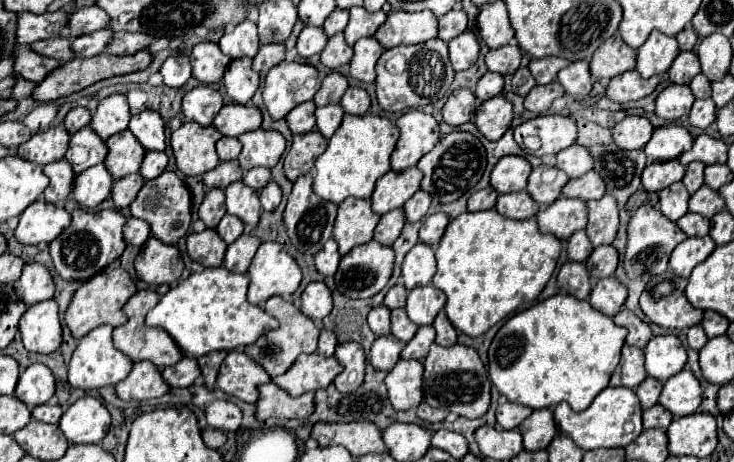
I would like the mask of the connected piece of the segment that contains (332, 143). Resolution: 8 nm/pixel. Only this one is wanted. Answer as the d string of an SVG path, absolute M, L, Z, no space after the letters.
M345 114L339 130L331 136L327 150L315 162L315 194L335 204L341 204L349 196L371 198L377 178L391 170L389 156L397 144L397 138L397 126L383 116Z

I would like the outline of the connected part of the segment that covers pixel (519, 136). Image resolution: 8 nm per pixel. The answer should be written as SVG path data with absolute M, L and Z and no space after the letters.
M543 114L515 128L515 140L523 150L527 150L523 144L525 136L539 136L541 148L531 154L541 158L569 148L577 138L577 124L567 114Z

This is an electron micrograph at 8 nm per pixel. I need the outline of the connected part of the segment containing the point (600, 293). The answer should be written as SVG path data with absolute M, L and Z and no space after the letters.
M613 276L599 280L589 296L591 306L601 312L607 312L609 316L615 316L623 308L625 300L627 300L627 286L623 286Z

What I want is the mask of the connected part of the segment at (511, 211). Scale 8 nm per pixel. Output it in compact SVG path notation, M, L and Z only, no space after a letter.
M521 190L521 192L511 192L511 194L499 196L495 208L497 208L499 214L503 214L507 218L527 220L527 218L537 214L539 204L525 190Z

